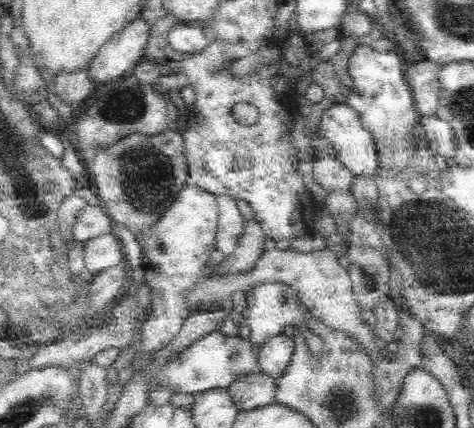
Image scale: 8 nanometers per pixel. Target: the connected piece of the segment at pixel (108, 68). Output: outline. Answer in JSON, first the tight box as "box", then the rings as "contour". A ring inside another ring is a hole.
{"box":[88,16,150,86],"contour":[[[137,16],[123,26],[111,40],[99,49],[88,68],[88,77],[94,86],[117,80],[133,68],[144,56],[150,24]]]}

